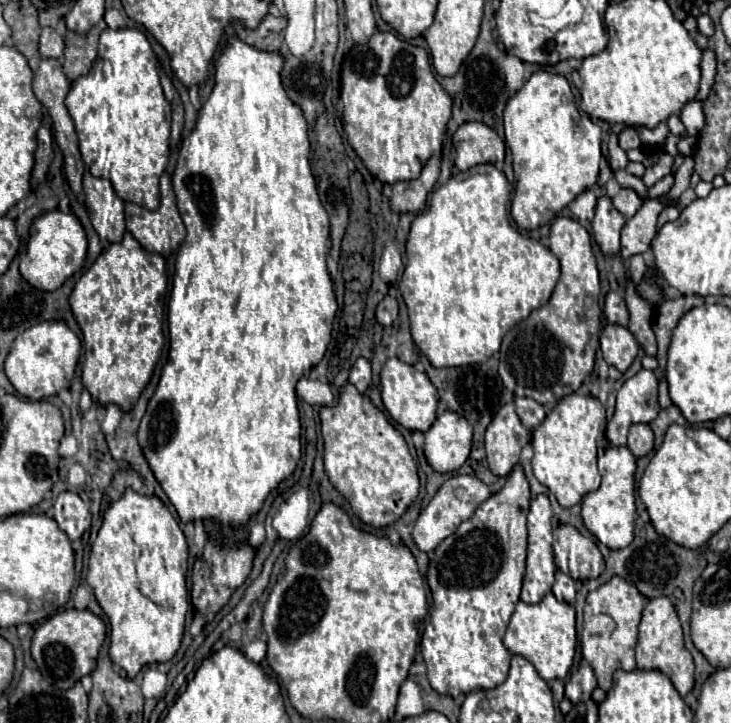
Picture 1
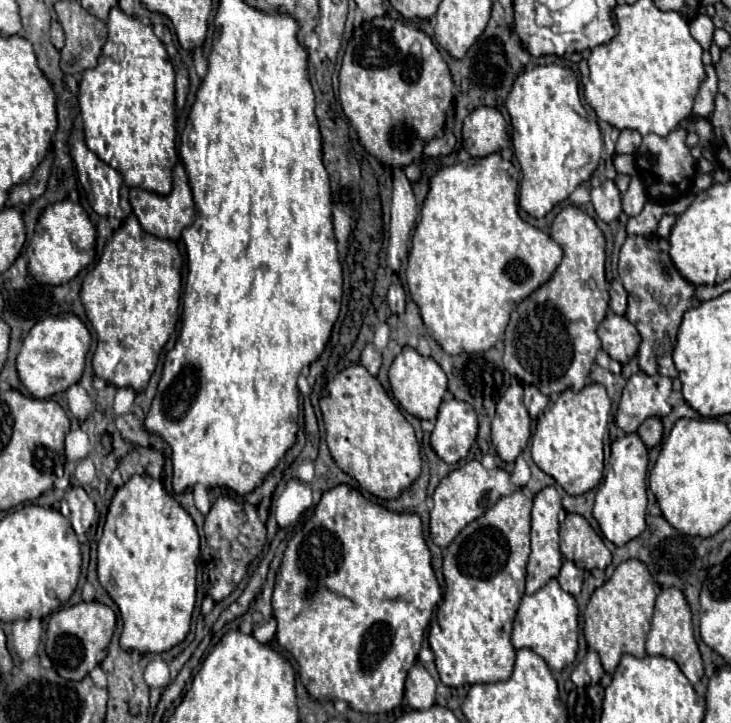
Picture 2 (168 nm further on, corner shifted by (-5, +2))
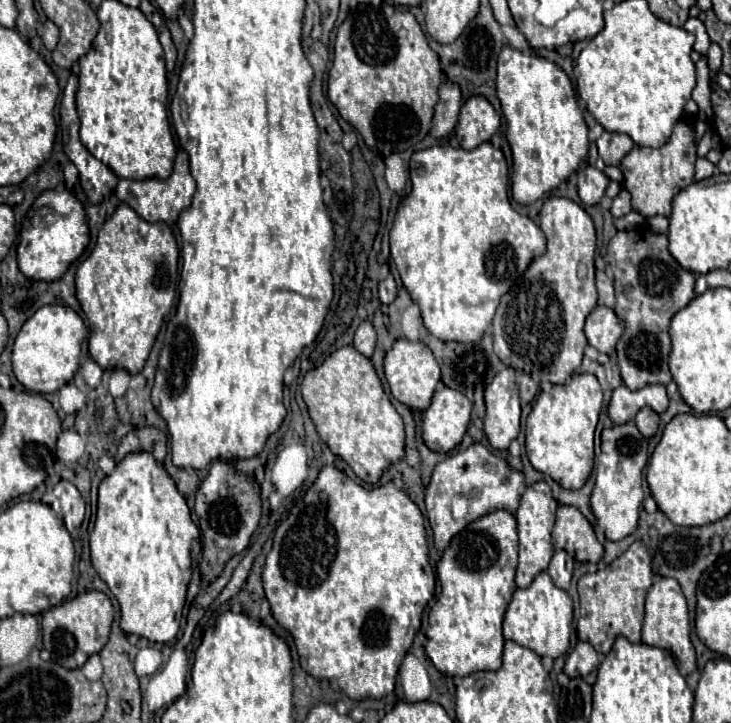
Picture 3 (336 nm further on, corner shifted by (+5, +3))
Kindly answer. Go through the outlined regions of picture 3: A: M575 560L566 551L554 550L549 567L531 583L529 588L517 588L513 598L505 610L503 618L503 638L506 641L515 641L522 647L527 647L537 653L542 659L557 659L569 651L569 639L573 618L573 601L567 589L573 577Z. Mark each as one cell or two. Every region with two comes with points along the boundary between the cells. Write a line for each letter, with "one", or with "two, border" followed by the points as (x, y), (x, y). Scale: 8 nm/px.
A: two, border (546, 571), (552, 581), (566, 591)

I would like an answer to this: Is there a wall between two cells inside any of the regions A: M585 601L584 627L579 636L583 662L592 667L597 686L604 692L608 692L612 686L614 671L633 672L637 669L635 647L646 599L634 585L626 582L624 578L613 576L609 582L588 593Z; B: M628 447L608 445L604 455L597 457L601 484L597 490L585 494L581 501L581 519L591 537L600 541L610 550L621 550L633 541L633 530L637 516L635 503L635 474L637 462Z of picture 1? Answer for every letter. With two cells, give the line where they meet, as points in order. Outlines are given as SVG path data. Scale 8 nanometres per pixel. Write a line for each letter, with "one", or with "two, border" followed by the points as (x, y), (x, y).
A: one
B: one

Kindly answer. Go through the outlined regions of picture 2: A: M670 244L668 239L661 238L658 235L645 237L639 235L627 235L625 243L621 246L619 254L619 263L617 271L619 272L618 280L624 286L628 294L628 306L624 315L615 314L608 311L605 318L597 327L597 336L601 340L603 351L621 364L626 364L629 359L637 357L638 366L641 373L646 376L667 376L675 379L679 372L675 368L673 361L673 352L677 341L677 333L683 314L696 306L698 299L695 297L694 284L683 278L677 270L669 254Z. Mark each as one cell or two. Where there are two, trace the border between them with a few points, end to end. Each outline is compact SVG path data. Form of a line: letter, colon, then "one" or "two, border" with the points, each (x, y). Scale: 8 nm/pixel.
A: two, border (624, 314), (636, 327), (640, 336), (640, 342), (635, 352), (636, 356)

